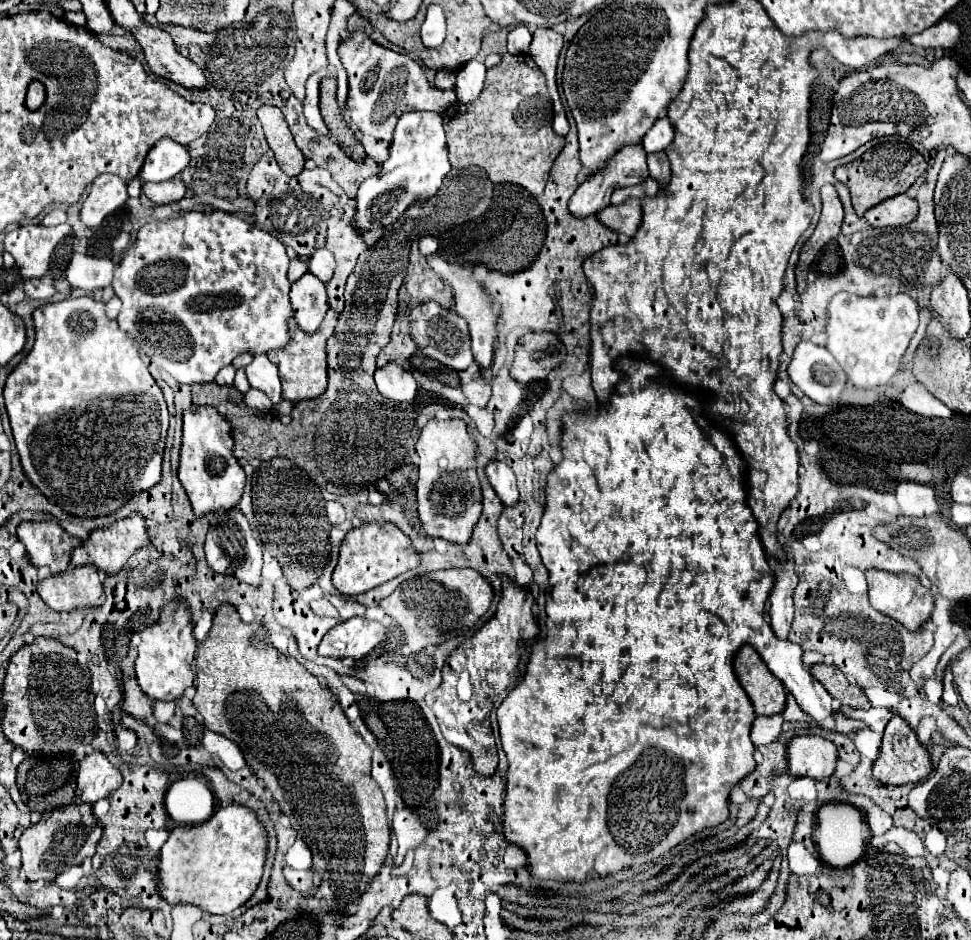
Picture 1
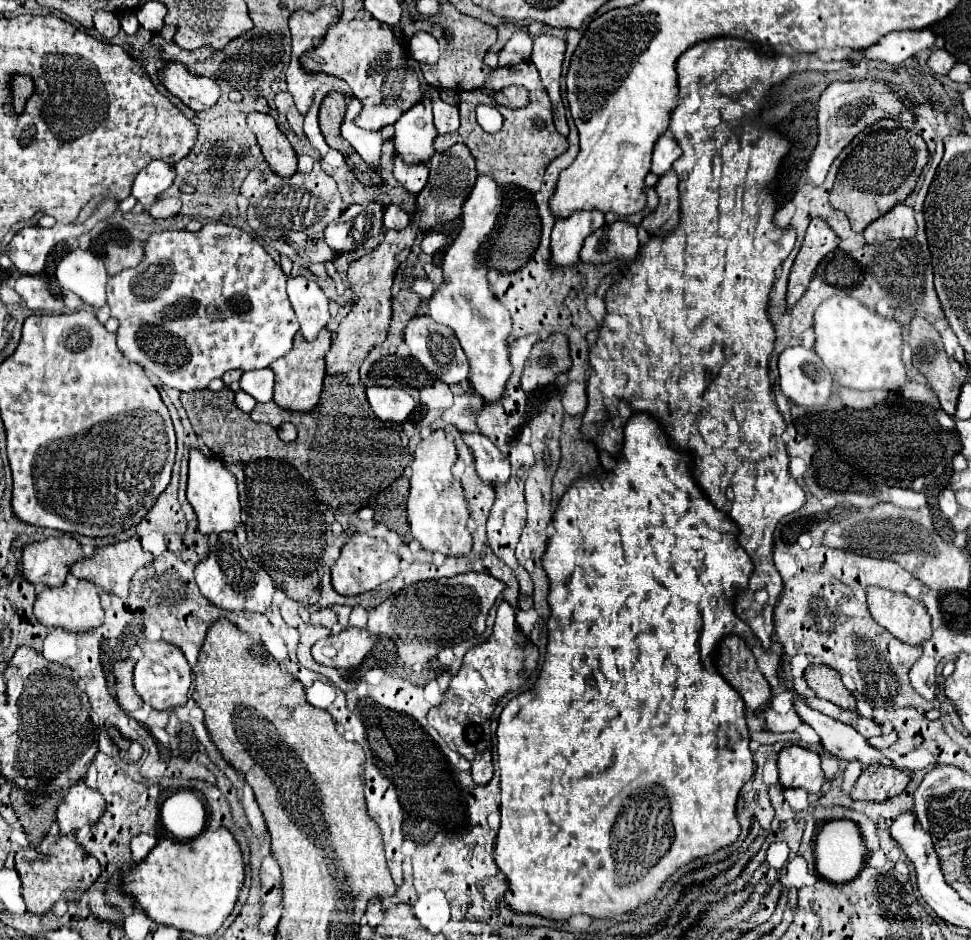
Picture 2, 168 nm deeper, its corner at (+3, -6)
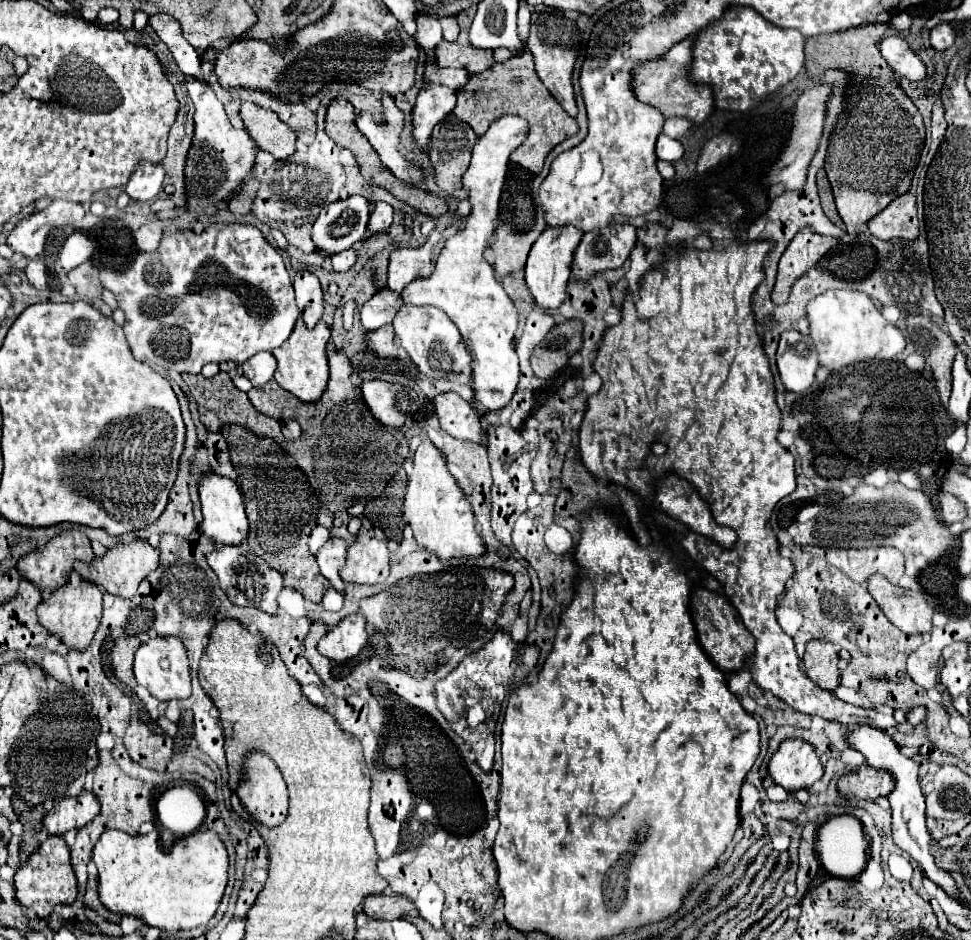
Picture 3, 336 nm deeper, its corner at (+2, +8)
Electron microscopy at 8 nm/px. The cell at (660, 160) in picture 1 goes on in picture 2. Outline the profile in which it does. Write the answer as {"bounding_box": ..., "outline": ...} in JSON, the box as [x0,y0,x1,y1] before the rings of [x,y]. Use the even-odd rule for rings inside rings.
{"bounding_box":[642,170,678,234],"outline":[[[668,170],[662,174],[654,186],[658,192],[658,206],[654,212],[650,212],[642,224],[648,232],[664,234],[676,228],[678,224],[678,176],[674,170]]]}

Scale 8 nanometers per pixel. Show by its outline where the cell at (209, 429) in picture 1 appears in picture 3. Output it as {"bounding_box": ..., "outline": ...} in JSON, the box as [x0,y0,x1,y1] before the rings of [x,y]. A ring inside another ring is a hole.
{"bounding_box":[199,474,249,546],"outline":[[[205,474],[199,484],[199,496],[201,496],[201,510],[203,510],[203,522],[201,522],[203,534],[219,546],[241,546],[249,534],[249,522],[245,516],[243,494],[237,482],[217,474]]]}

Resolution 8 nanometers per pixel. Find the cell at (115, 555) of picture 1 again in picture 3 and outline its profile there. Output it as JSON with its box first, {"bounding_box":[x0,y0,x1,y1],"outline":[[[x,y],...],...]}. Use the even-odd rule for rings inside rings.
{"bounding_box":[75,540,159,598],"outline":[[[135,540],[131,544],[123,544],[123,546],[115,546],[113,550],[109,550],[103,558],[93,560],[89,566],[85,566],[83,562],[77,562],[75,572],[87,580],[93,582],[97,588],[101,588],[107,594],[113,596],[123,596],[123,598],[131,598],[135,596],[139,584],[149,576],[149,572],[157,570],[159,566],[159,552],[155,548],[151,548],[151,544],[147,540]]]}

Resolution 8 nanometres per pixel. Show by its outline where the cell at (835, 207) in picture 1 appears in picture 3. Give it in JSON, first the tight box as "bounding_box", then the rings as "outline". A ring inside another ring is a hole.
{"bounding_box":[771,230,837,304],"outline":[[[801,230],[801,234],[793,238],[791,246],[783,252],[779,260],[777,282],[771,292],[771,300],[775,304],[785,304],[793,282],[801,278],[811,266],[815,266],[833,246],[837,246],[837,242],[837,238],[815,236],[811,230]]]}

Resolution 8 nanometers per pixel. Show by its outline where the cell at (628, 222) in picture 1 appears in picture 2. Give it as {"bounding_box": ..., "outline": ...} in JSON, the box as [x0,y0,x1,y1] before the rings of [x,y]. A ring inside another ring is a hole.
{"bounding_box":[582,222,640,262],"outline":[[[614,222],[592,232],[582,246],[584,262],[610,262],[614,258],[634,258],[640,250],[638,226],[630,222]]]}

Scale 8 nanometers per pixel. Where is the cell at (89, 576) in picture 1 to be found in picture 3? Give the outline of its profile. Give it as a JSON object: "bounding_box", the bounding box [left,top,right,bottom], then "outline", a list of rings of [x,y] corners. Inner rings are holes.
{"bounding_box":[37,580,101,650],"outline":[[[81,580],[79,586],[59,586],[57,590],[53,590],[53,594],[49,598],[45,598],[39,608],[37,608],[37,616],[43,628],[47,628],[55,638],[59,638],[69,650],[87,650],[93,634],[97,632],[99,620],[101,620],[101,590],[97,590],[97,586],[93,586],[91,582]]]}

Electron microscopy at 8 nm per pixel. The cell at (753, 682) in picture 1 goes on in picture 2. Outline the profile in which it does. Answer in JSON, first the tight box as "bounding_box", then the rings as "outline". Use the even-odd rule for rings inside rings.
{"bounding_box":[716,636,770,710],"outline":[[[726,636],[718,646],[716,668],[726,682],[736,688],[750,710],[758,710],[770,700],[770,686],[756,666],[756,658],[738,636]]]}

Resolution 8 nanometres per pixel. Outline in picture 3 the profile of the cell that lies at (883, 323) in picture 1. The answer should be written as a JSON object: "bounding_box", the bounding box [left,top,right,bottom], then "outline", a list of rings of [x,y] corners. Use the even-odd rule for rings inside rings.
{"bounding_box":[807,290,905,372],"outline":[[[827,290],[807,304],[809,336],[819,354],[819,364],[837,372],[845,366],[869,360],[891,360],[905,348],[903,332],[889,324],[863,292]]]}

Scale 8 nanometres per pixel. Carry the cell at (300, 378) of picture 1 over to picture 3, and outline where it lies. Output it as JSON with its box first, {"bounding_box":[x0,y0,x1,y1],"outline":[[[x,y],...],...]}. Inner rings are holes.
{"bounding_box":[273,318,329,402],"outline":[[[299,318],[293,328],[291,338],[285,340],[283,346],[273,350],[273,356],[277,360],[275,382],[283,390],[295,394],[301,402],[317,402],[327,388],[327,378],[329,378],[327,352],[325,352],[327,340],[329,340],[329,328],[325,322],[319,322],[313,330],[309,330],[305,326],[305,322],[301,322],[301,318]]]}

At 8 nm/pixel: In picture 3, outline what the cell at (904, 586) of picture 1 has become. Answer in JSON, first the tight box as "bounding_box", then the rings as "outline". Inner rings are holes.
{"bounding_box":[869,576,933,634],"outline":[[[881,576],[869,578],[869,594],[875,598],[885,616],[905,634],[931,632],[933,608],[925,596],[915,590],[905,590]]]}

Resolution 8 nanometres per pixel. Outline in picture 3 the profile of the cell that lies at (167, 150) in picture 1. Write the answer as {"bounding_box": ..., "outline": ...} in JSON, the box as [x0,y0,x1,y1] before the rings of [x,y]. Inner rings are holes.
{"bounding_box":[125,162,165,202],"outline":[[[141,162],[141,166],[137,166],[137,170],[131,174],[125,192],[129,194],[131,200],[137,202],[153,200],[161,192],[163,178],[165,178],[165,170],[159,164]]]}

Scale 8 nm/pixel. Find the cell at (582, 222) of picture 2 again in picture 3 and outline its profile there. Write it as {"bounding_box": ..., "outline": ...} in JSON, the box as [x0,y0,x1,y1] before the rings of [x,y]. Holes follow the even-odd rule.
{"bounding_box":[525,228,581,312],"outline":[[[545,228],[543,234],[531,246],[527,266],[525,266],[525,282],[529,292],[533,294],[537,306],[545,312],[557,310],[565,296],[567,296],[567,282],[569,282],[569,262],[573,260],[573,250],[581,240],[581,230],[549,230]]]}

